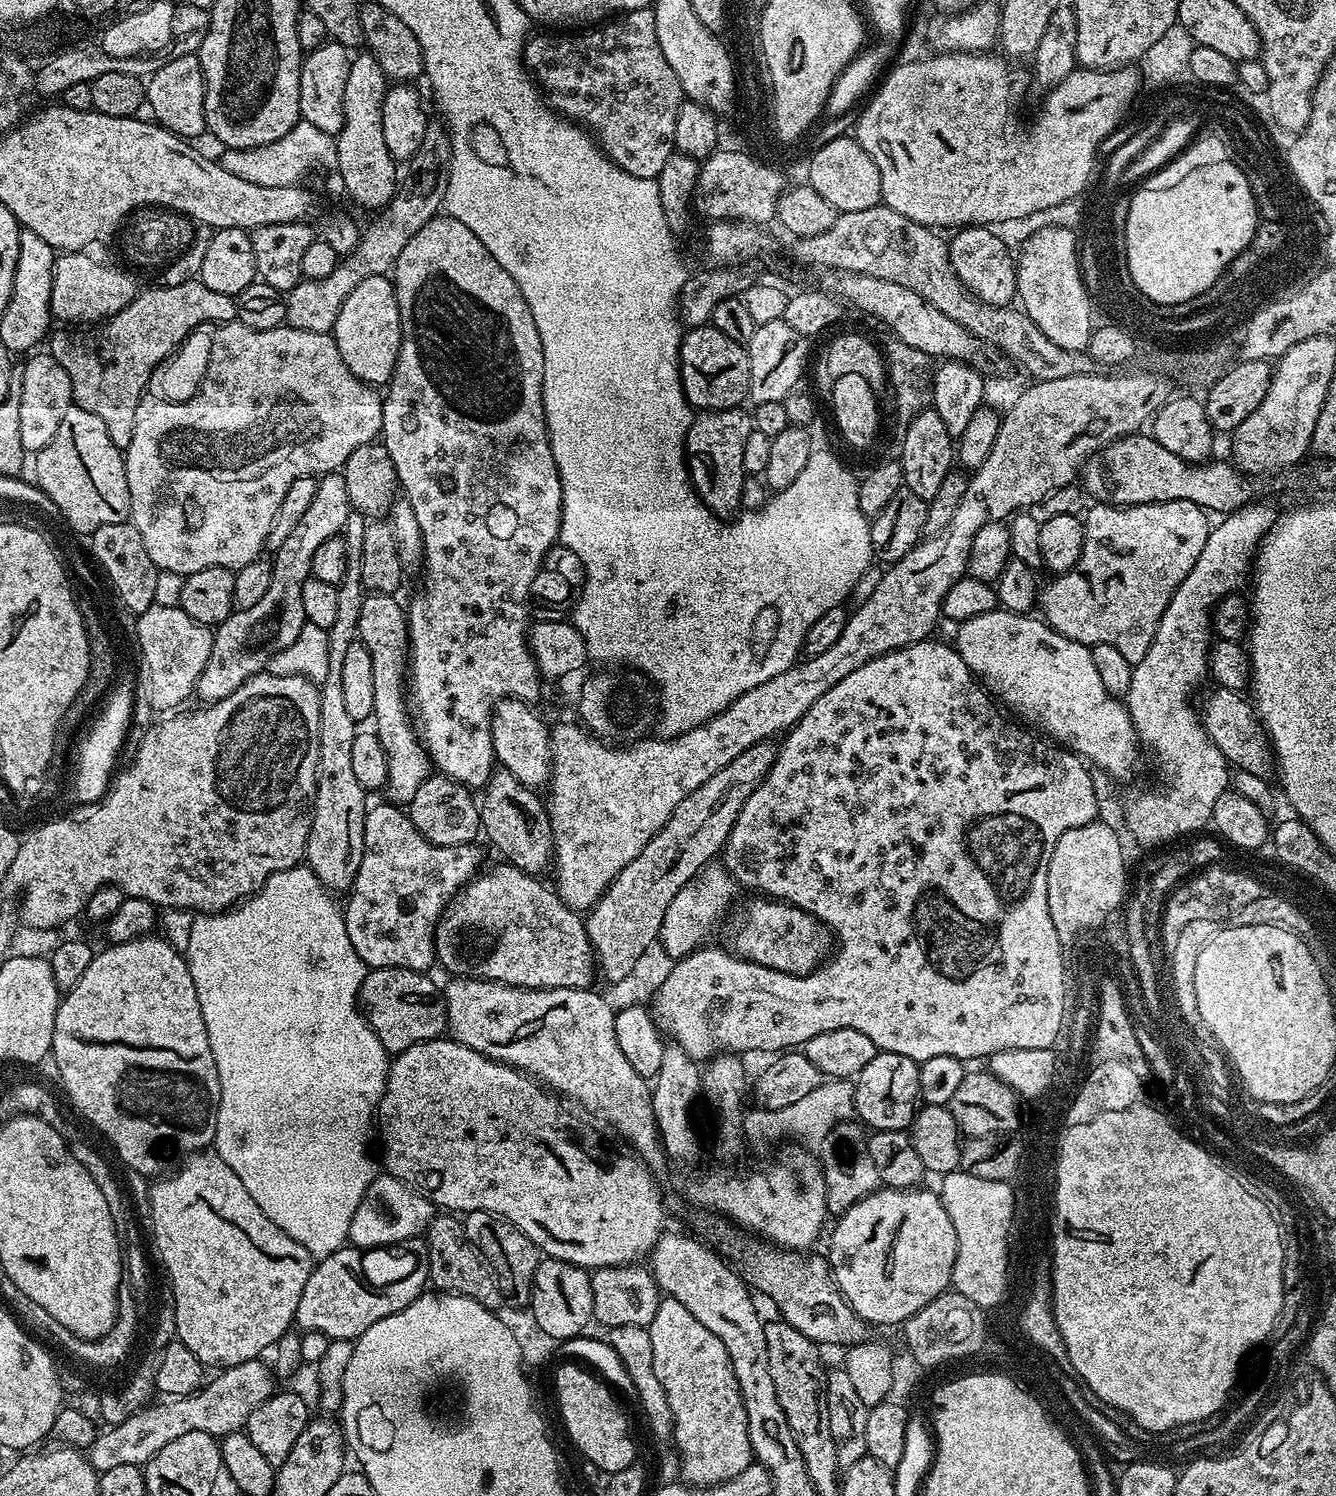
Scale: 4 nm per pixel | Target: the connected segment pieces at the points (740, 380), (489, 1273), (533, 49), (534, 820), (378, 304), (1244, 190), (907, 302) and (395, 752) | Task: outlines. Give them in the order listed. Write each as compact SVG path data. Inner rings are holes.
M711 322L688 328L680 337L680 381L689 404L700 412L741 407L750 396L748 349L734 338L726 338Z
M436 1214L428 1223L428 1279L437 1292L449 1292L451 1296L465 1296L478 1306L496 1310L504 1304L500 1293L500 1280L488 1264L487 1258L470 1242L463 1219L456 1214Z
M639 8L617 15L579 34L561 35L564 37L553 44L548 36L535 36L524 45L524 67L530 70L547 103L557 113L587 129L601 152L626 170L626 174L655 180L662 166L666 166L674 154L674 126L685 95L678 82L678 74L670 70L670 62L666 62L666 54L662 54L662 46L658 46L658 30L652 8Z
M497 767L487 784L482 789L482 807L480 810L480 826L483 835L488 835L488 840L501 852L507 863L515 866L519 872L529 874L540 874L544 867L549 867L552 856L552 830L548 822L548 810L543 799L535 796L537 794L531 787L524 785L504 767Z
M387 275L358 282L358 286L350 290L350 298L342 302L330 335L336 340L342 362L346 362L356 377L373 386L387 385L400 353L400 311L395 283Z
M1231 159L1215 163L1214 166L1206 166L1206 174L1198 174L1198 184L1184 184L1182 182L1182 196L1164 196L1166 192L1144 192L1144 196L1137 196L1134 191L1131 193L1132 201L1129 204L1129 214L1125 224L1125 246L1128 255L1129 270L1137 284L1138 290L1154 303L1172 305L1186 303L1198 295L1204 294L1208 288L1215 286L1216 280L1223 275L1236 256L1242 254L1252 243L1258 225L1258 211L1255 196L1252 193L1249 173L1243 172Z
M853 272L843 273L839 277L835 291L845 305L857 308L876 320L885 324L891 335L906 342L915 350L924 351L931 358L944 360L959 360L961 362L975 361L975 356L982 349L982 342L974 334L970 334L954 318L946 318L942 310L930 306L926 298L914 294L914 290L906 290L906 286L898 286L898 282L886 282L880 278L870 278Z
M368 594L361 604L358 639L370 650L374 666L374 731L382 742L388 767L387 799L397 806L407 806L418 794L418 786L430 775L430 761L420 743L409 709L406 707L406 653L408 651L408 618L392 594Z

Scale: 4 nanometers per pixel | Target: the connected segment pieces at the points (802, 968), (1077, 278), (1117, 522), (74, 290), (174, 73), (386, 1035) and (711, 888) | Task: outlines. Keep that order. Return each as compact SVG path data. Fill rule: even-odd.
M772 898L756 899L760 900L752 900L745 908L737 907L731 913L733 916L730 948L735 955L741 960L752 960L758 966L766 966L770 970L795 976L815 972L827 961L834 948L834 936L828 925L792 904L777 902Z
M1057 226L1040 228L1020 248L1020 256L1016 260L1016 295L1019 307L1031 318L1034 326L1050 338L1062 350L1085 351L1090 342L1091 326L1091 298L1084 288L1083 278L1079 266L1079 254L1077 252L1077 240L1068 229L1060 229Z
M1164 501L1154 502L1153 504L1136 504L1128 507L1121 507L1114 504L1097 503L1092 508L1087 509L1088 516L1083 517L1084 522L1084 545L1082 546L1082 554L1078 558L1078 562L1068 572L1057 575L1052 578L1048 585L1041 587L1038 592L1038 612L1041 617L1056 632L1063 632L1072 640L1076 640L1079 644L1105 644L1106 646L1114 646L1114 650L1119 650L1122 658L1126 658L1126 662L1136 665L1142 662L1142 658L1146 658L1146 650L1150 650L1150 642L1154 642L1154 634L1158 630L1158 622L1162 622L1162 614L1166 610L1166 606L1170 602L1170 598L1174 594L1174 590L1178 590L1178 586L1190 574L1190 570L1194 570L1194 562L1198 562L1198 554L1202 554L1202 546L1206 546L1206 538L1210 531L1210 523L1208 524L1209 513L1205 509L1196 505L1193 501Z
M87 251L66 252L57 255L54 266L54 282L52 283L52 293L50 294L50 306L52 315L57 321L65 320L68 326L92 326L97 322L103 322L118 314L136 296L138 285L131 280L124 272L119 272L116 268L111 268L108 264L103 264L100 260L88 256Z
M199 55L171 57L165 65L146 80L146 108L151 119L176 136L195 141L195 136L205 135L206 122L206 82Z
M373 968L365 971L358 1007L364 1013L364 1019L368 1021L374 1034L378 1034L378 1042L382 1042L385 1052L395 1054L420 1044L423 1040L435 1040L445 1035L448 1015L444 1005L444 993L441 985L439 983L436 985L430 977L431 975L405 968Z
M708 866L700 872L691 883L674 894L670 906L666 906L666 914L662 918L659 947L664 947L664 952L671 958L688 956L705 943L700 928L708 928L724 911L727 913L733 907L732 895L738 891L738 885L732 879L727 868L723 866ZM729 907L729 908L728 908ZM728 908L728 909L727 909Z

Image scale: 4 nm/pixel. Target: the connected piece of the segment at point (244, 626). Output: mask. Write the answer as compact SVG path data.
M335 471L319 477L310 507L306 514L302 514L302 522L298 522L286 537L286 542L274 550L276 560L271 561L270 590L266 590L254 606L233 611L222 623L215 625L210 658L196 684L195 695L201 696L201 701L215 702L226 698L250 677L265 671L268 660L276 652L286 650L295 642L306 623L302 610L302 582L312 575L314 554L326 538L343 533L347 518L353 511L343 475Z

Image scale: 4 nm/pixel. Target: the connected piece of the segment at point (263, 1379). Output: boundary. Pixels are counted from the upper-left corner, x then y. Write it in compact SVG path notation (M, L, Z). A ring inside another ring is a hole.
M254 1359L225 1368L216 1374L218 1376L214 1380L209 1379L200 1391L191 1396L164 1400L160 1402L162 1404L156 1402L147 1405L126 1422L105 1427L97 1435L95 1442L86 1449L92 1468L99 1474L110 1470L113 1466L142 1466L163 1446L184 1434L202 1432L223 1438L243 1429L248 1423L250 1414L276 1390L273 1371L264 1362Z

